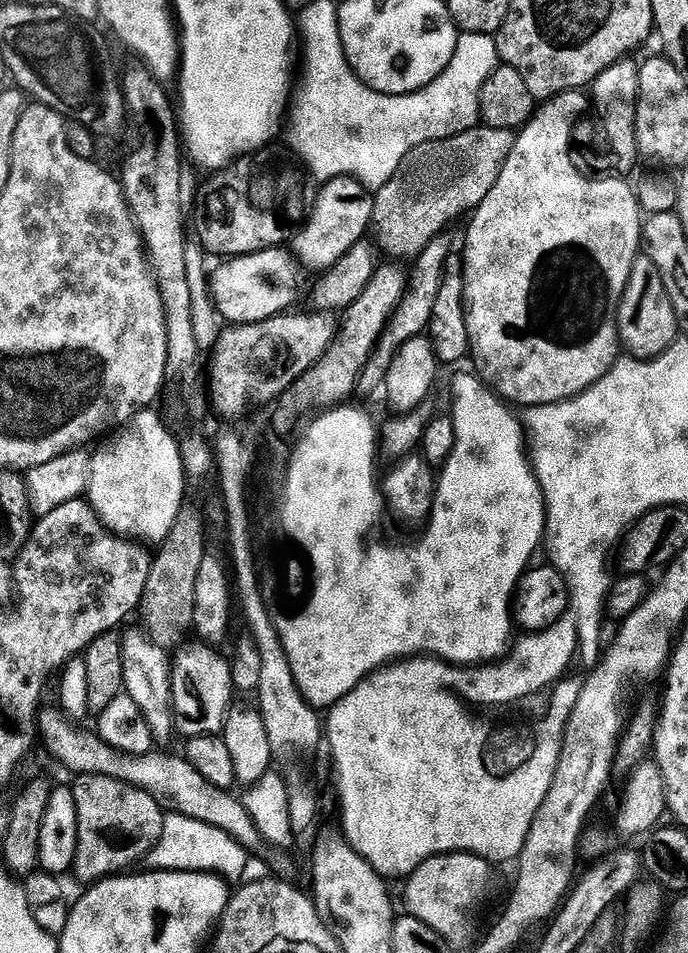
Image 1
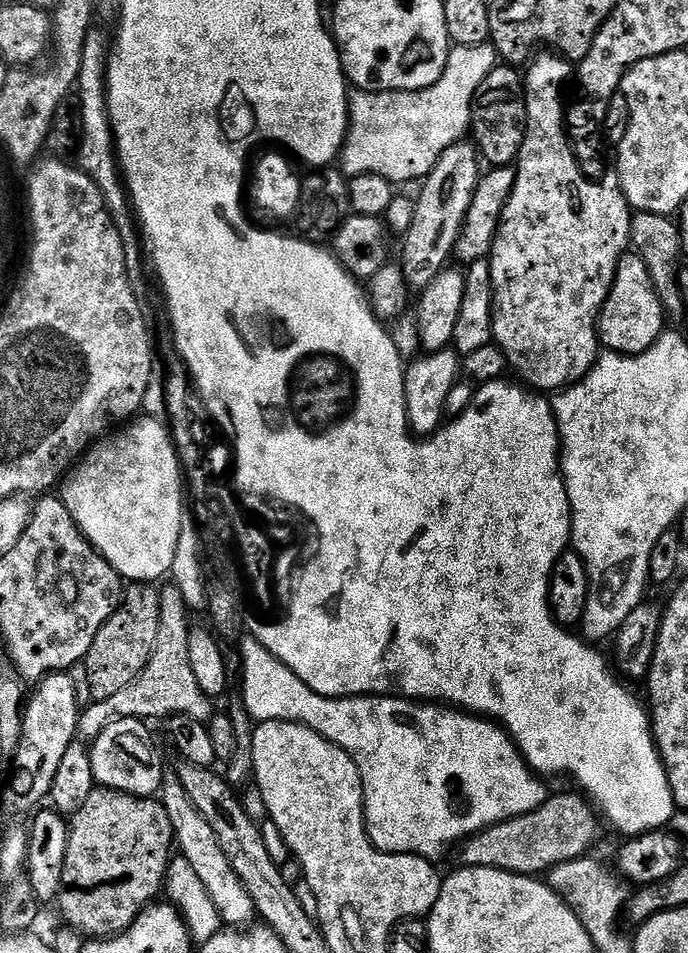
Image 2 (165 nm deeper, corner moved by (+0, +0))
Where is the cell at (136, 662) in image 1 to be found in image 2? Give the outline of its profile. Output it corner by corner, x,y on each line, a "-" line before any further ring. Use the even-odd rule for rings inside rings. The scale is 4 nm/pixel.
170,776
163,781
160,801
170,817
173,837
181,857
185,858
198,874
198,878
220,913
221,921
230,926
249,925
252,922
250,920
252,918
254,920
257,915
253,900
224,856
222,848
218,846
211,826
197,812
177,777

